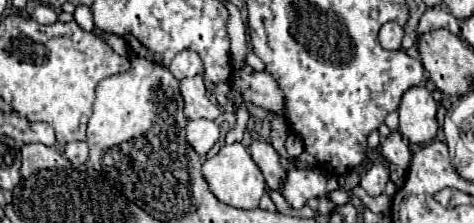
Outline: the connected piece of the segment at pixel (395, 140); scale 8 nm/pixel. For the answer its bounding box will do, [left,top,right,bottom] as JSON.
[381,132,411,176]

